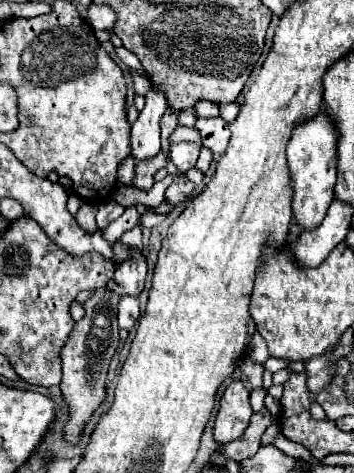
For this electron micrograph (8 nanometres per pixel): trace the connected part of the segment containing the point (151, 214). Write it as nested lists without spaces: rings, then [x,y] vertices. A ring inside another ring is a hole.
[[[149,207],[149,209],[141,215],[141,225],[143,225],[143,227],[147,227],[147,229],[151,229],[151,227],[155,227],[155,225],[163,223],[165,219],[167,219],[165,215],[161,215],[161,213],[157,213],[153,207]]]

